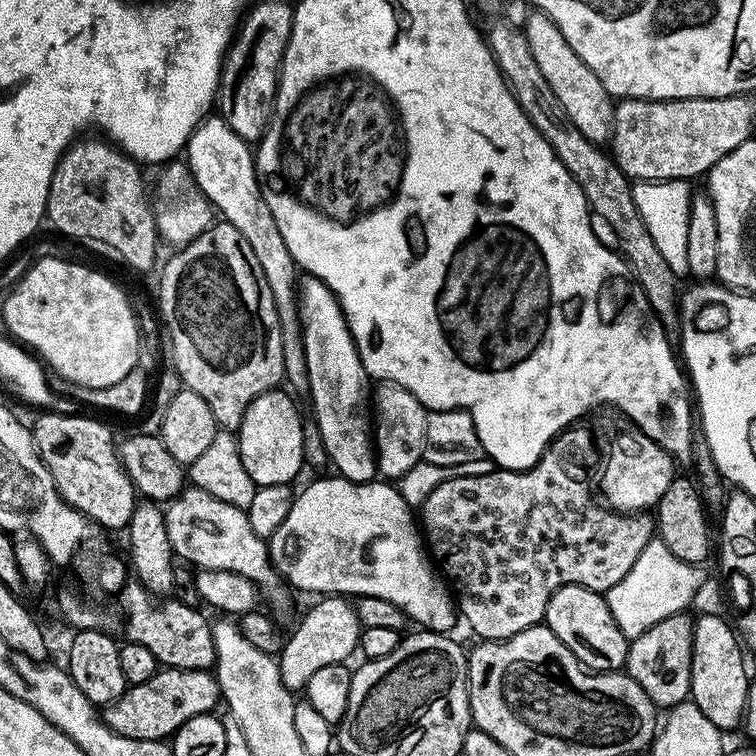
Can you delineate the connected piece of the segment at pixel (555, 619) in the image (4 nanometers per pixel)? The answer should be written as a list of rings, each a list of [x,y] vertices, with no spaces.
[[[577,584],[562,586],[550,598],[543,623],[572,651],[574,658],[578,658],[585,668],[594,672],[619,672],[627,665],[629,637],[624,636],[618,622],[614,622],[607,599],[601,593]]]

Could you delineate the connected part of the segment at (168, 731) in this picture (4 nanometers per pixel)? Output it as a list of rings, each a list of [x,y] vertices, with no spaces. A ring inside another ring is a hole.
[[[165,667],[157,670],[146,682],[138,682],[124,689],[112,704],[105,704],[102,708],[102,719],[110,730],[122,734],[126,738],[135,740],[164,740],[171,737],[190,718],[195,716],[207,716],[213,711],[212,708],[217,703],[221,703],[222,697],[220,687],[215,675],[211,671],[186,670],[185,668]]]

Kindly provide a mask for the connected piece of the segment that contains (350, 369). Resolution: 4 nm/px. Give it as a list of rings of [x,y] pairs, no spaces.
[[[305,275],[298,284],[298,303],[300,305],[300,325],[303,328],[303,339],[304,339],[304,350],[305,350],[305,364],[306,370],[308,371],[308,387],[307,391],[312,392],[312,408],[316,411],[316,417],[314,417],[314,423],[317,426],[318,431],[321,434],[322,442],[325,444],[326,454],[328,455],[331,467],[339,475],[343,476],[346,480],[353,480],[359,484],[367,484],[375,481],[378,476],[378,469],[376,466],[376,453],[374,451],[374,444],[370,437],[374,432],[374,420],[370,415],[370,377],[366,369],[362,366],[360,361],[360,355],[356,349],[356,343],[354,338],[350,334],[348,329],[348,323],[344,317],[344,311],[340,309],[340,303],[336,301],[336,296],[332,291],[329,290],[318,278],[314,278],[310,275]]]

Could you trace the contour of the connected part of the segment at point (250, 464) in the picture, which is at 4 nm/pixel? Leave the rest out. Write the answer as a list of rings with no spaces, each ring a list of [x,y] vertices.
[[[273,390],[252,400],[238,429],[240,461],[242,466],[246,466],[246,474],[250,474],[250,478],[258,486],[291,485],[293,483],[292,479],[299,474],[300,468],[305,467],[303,454],[305,421],[300,420],[300,412],[296,409],[295,402],[286,393],[280,391]]]

